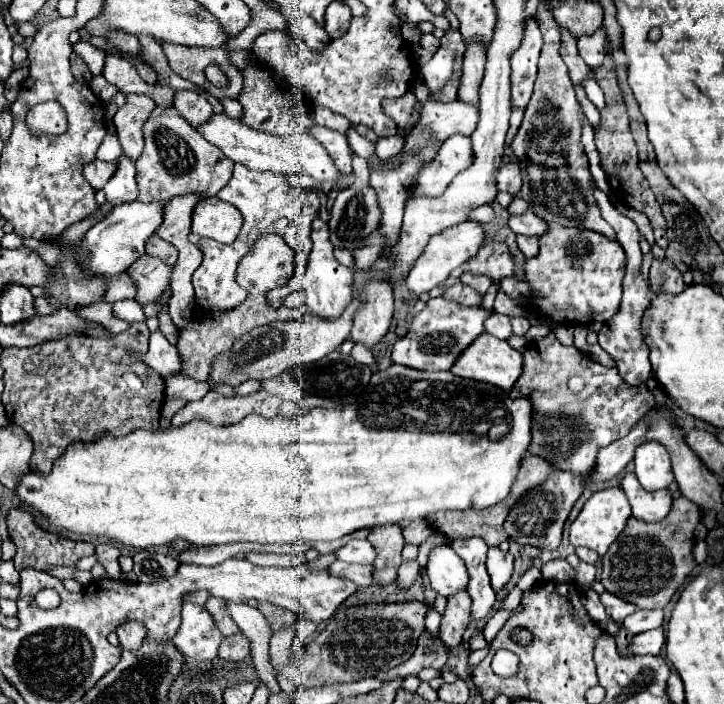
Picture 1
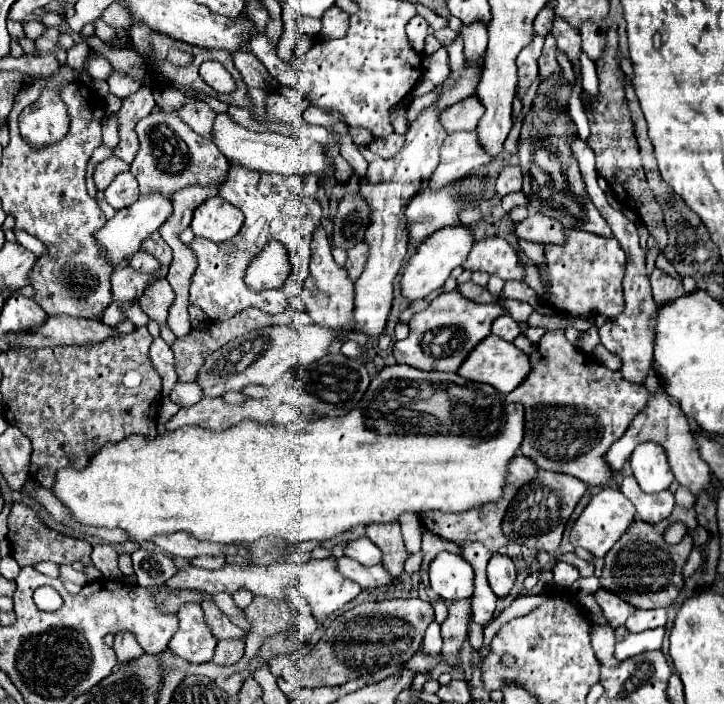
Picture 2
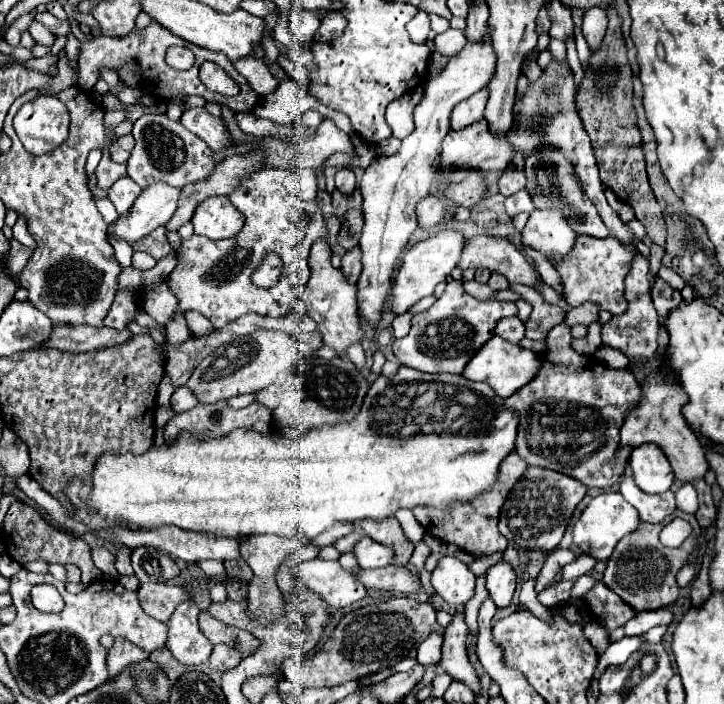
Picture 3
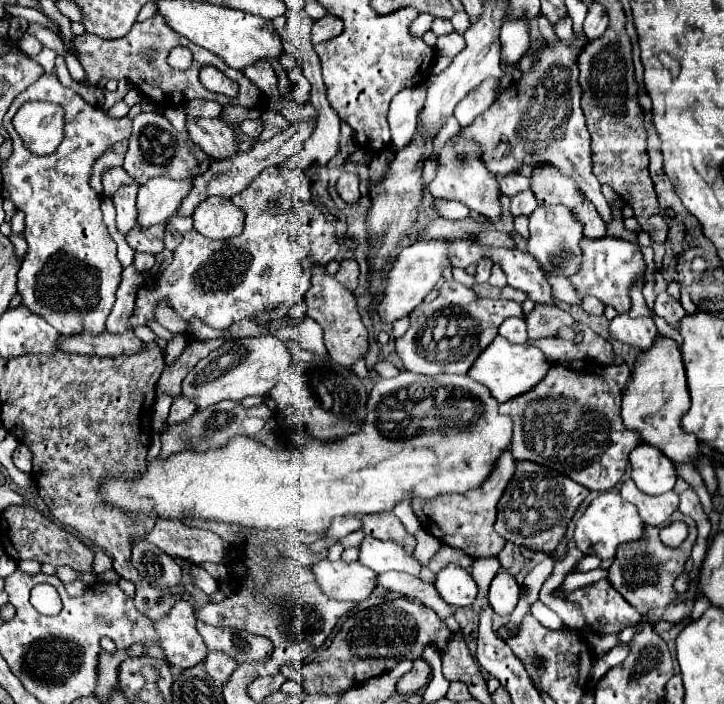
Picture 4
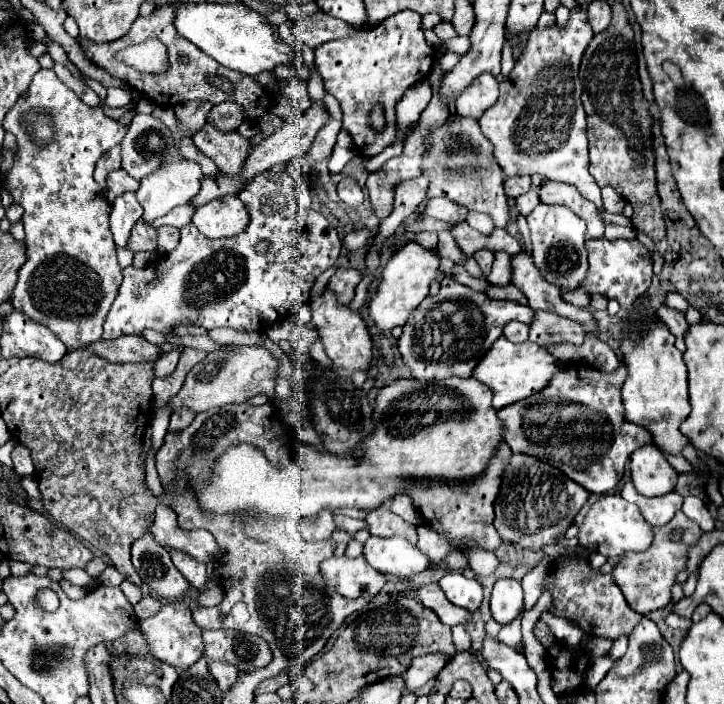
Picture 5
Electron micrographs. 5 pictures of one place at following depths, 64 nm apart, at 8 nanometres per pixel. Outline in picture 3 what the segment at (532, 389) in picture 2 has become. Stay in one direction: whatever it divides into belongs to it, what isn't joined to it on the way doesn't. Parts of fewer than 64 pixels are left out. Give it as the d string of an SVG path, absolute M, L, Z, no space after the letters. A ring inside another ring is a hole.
M558 324L546 342L548 352L542 354L538 376L504 400L504 406L520 416L514 452L530 466L568 474L588 488L608 490L628 464L632 448L620 448L620 428L626 410L640 398L640 384L630 368L612 370L594 356L574 352L566 324ZM538 400L554 400L554 406L532 406Z

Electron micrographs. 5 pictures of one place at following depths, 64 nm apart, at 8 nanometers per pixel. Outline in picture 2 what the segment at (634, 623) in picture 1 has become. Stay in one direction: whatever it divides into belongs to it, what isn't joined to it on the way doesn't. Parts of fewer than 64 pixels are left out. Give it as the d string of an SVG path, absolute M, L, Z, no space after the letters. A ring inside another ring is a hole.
M656 608L656 610L636 610L626 620L628 632L644 632L644 630L658 628L658 626L666 626L666 612L664 612L664 608Z

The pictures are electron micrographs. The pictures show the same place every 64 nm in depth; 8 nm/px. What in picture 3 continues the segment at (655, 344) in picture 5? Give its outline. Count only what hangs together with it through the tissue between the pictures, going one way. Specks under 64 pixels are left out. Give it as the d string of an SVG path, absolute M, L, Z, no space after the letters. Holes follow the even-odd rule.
M656 352L656 356L652 356L650 366L652 366L650 374L644 378L644 382L640 382L642 388L640 404L636 404L636 408L632 408L632 412L628 412L628 416L624 418L624 426L620 430L622 446L634 448L644 442L652 442L664 450L678 480L694 482L706 474L708 462L704 458L704 448L700 446L698 436L690 430L690 426L682 418L682 408L688 402L688 396L680 388L680 384L676 384L674 372L664 368L662 352Z

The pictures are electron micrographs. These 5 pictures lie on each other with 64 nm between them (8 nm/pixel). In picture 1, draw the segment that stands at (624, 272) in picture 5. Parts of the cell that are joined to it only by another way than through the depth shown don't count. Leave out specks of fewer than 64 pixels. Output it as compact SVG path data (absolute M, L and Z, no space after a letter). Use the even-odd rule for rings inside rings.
M552 226L548 234L540 238L540 254L532 260L526 260L526 278L532 288L528 304L532 306L534 312L542 314L544 318L556 324L588 326L592 322L608 322L620 310L624 268L626 268L626 256L616 240L608 240L606 236L600 236L598 232L592 230Z

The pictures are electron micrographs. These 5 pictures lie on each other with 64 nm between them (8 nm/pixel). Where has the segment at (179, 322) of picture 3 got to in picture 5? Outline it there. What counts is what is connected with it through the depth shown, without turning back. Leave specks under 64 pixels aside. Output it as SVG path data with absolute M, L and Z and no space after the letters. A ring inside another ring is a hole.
M180 346L178 350L166 352L166 356L160 356L160 360L154 364L154 378L168 378L168 374L174 372L180 356Z

